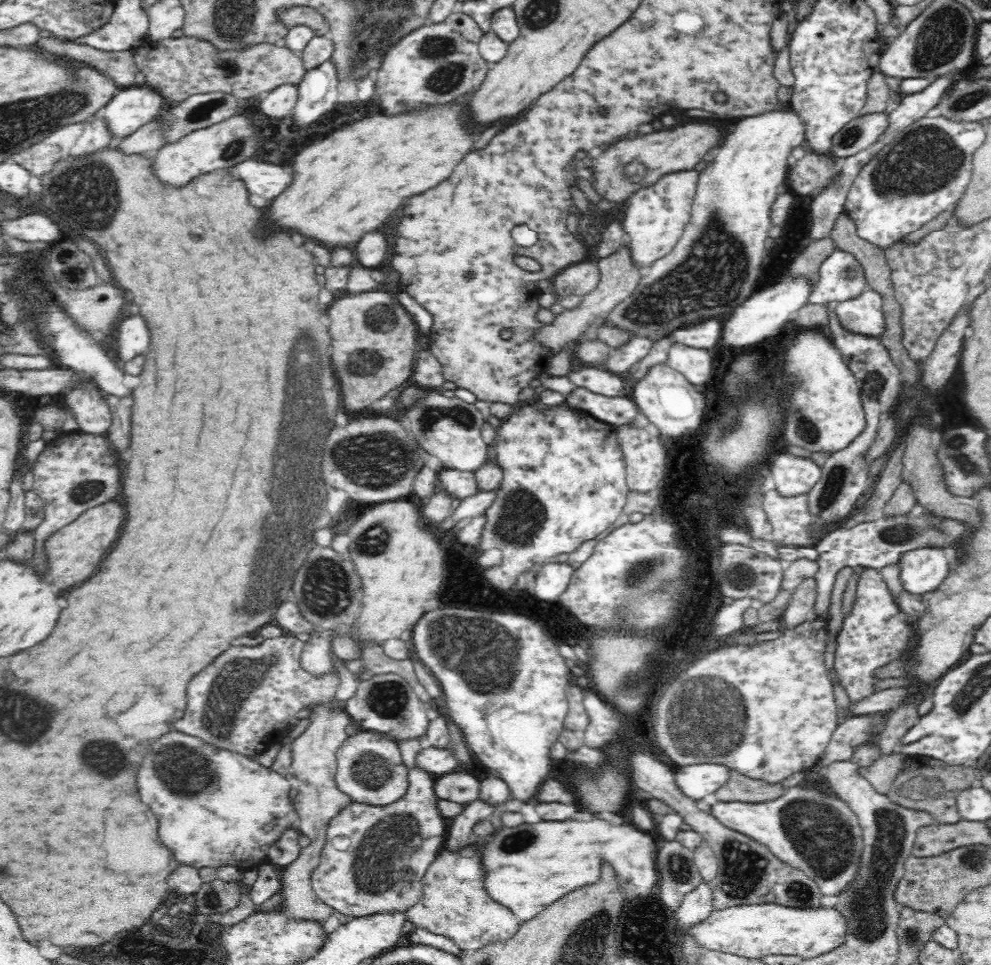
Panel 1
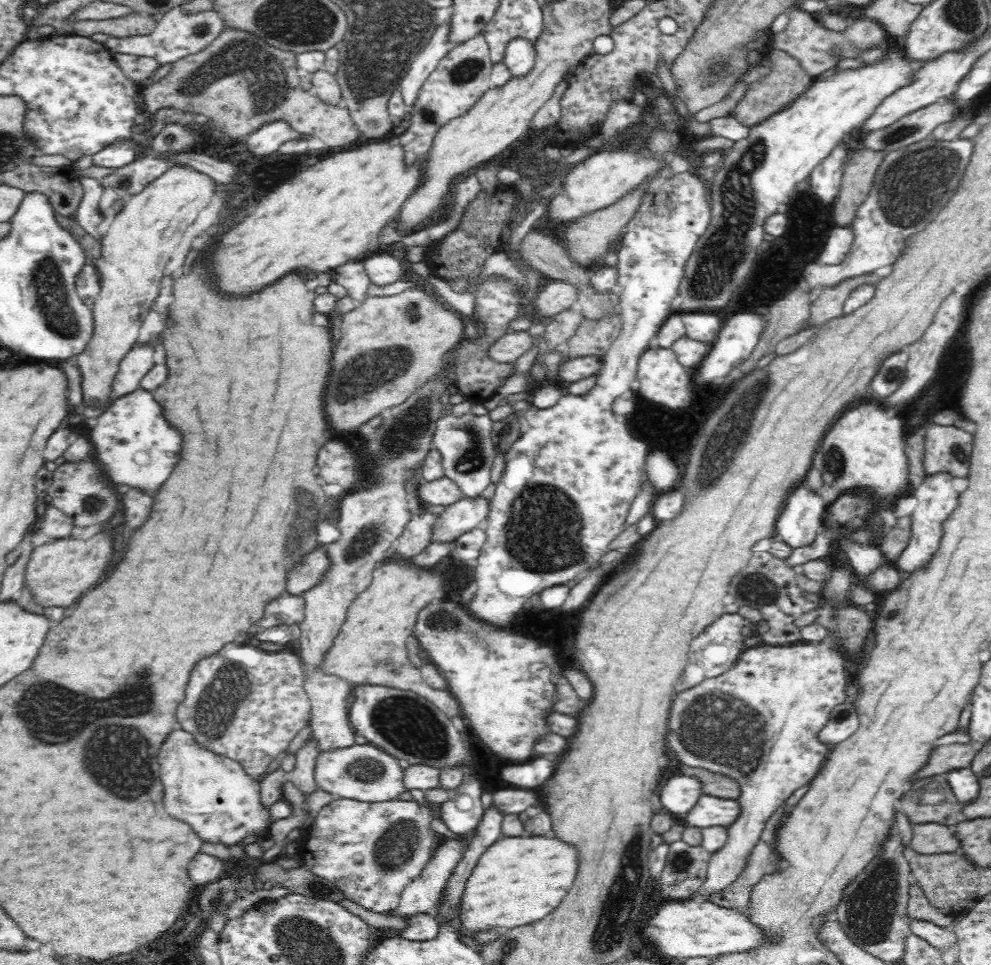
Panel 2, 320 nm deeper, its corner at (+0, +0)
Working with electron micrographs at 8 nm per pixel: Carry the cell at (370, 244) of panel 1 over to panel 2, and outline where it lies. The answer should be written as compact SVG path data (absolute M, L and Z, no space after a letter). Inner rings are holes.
M373 251L362 260L372 283L378 286L394 284L402 278L402 264L390 254L376 254Z

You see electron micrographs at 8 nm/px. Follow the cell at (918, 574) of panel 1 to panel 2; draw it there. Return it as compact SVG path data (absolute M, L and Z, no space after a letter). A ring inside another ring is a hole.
M945 470L940 473L927 474L922 482L913 488L912 494L916 497L917 507L911 514L911 538L897 560L902 575L923 569L923 566L928 564L928 560L932 558L932 554L938 550L940 539L944 536L942 524L954 512L959 502L960 493L952 487L953 477Z

